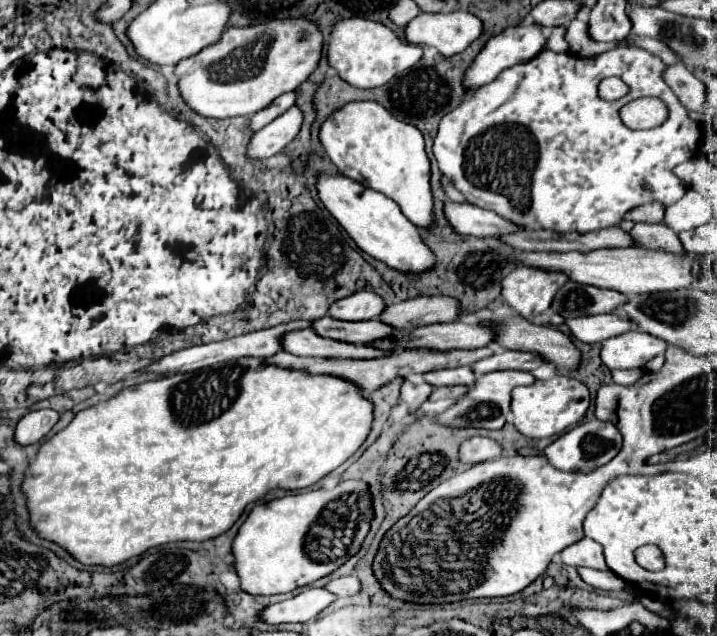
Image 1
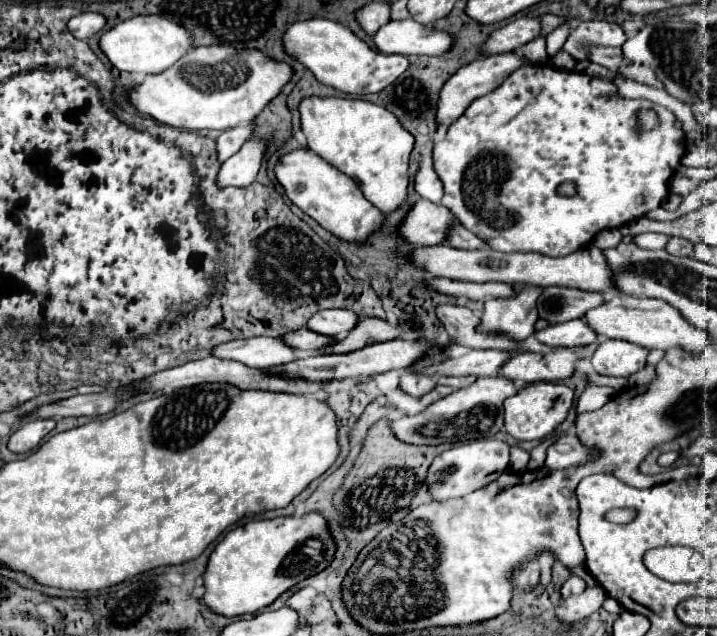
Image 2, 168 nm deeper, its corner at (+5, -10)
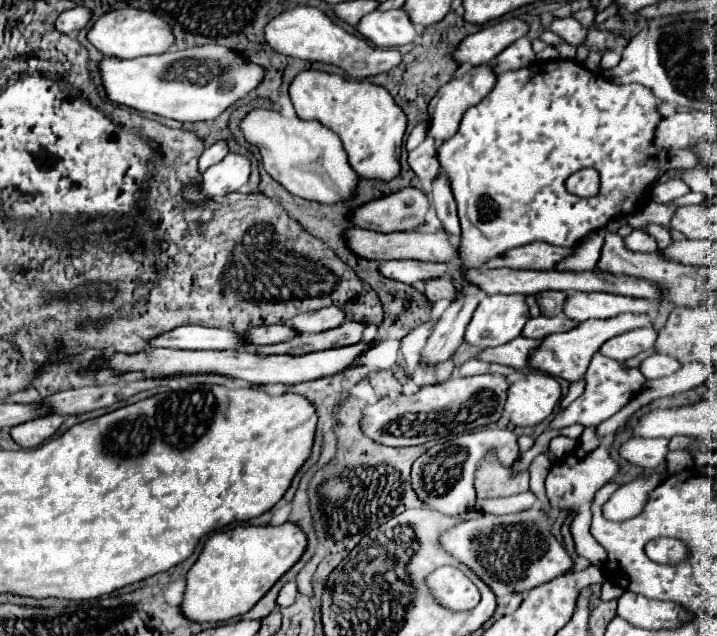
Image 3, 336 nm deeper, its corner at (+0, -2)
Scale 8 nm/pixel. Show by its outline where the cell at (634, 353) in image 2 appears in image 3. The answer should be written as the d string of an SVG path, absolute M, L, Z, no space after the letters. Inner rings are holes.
M641 327L641 329L633 329L633 331L627 331L609 339L607 343L601 345L599 353L623 363L643 351L649 351L655 339L657 339L657 333L653 331L653 327L645 327L645 329Z

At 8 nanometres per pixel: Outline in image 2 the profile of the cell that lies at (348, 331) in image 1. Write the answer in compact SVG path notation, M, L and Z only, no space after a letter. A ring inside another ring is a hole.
M298 329L298 331L292 331L292 333L282 335L282 341L288 347L306 353L306 351L316 351L320 347L326 347L332 339L328 339L324 335L316 335L314 331L308 331L308 329Z

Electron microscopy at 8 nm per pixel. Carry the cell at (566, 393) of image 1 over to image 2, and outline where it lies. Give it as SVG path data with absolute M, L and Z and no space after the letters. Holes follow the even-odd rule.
M544 381L530 383L524 389L520 389L514 397L508 397L504 401L506 431L520 441L546 439L566 419L568 409L572 407L572 401L574 401L574 391L562 383L544 383Z

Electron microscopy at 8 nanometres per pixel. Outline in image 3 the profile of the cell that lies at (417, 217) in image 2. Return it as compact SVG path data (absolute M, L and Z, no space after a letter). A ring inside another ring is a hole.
M407 187L359 207L351 221L361 229L371 229L377 233L415 231L425 225L429 207L431 201L423 191Z

